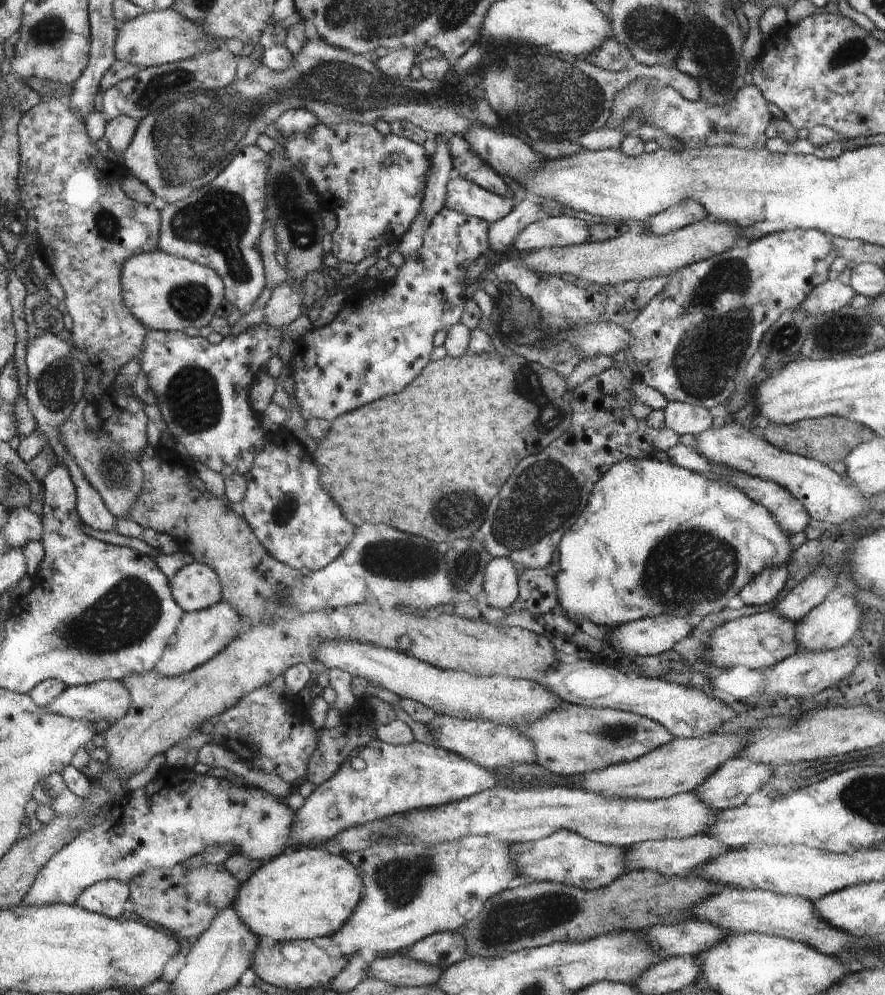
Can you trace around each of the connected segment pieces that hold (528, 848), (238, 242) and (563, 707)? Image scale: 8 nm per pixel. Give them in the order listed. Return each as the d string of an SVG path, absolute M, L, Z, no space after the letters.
M566 829L552 833L549 837L543 838L540 841L513 843L512 854L513 862L517 864L517 870L519 871L518 875L524 874L524 876L534 878L538 882L546 881L572 885L584 890L601 889L602 887L608 886L611 882L616 881L622 873L628 871L628 866L625 864L628 848L623 849L614 845L595 843L590 839L584 838L582 835Z
M257 145L246 146L238 157L208 186L196 190L190 198L163 205L161 250L212 267L226 284L227 300L240 310L253 310L256 278L265 266L256 254L256 228L266 220L266 172L270 153Z
M561 702L556 708L544 713L540 718L526 721L518 730L532 743L536 755L534 762L552 775L564 778L576 777L610 765L633 761L651 750L658 749L662 745L668 745L674 737L661 723L642 715L610 707L585 707L566 702Z

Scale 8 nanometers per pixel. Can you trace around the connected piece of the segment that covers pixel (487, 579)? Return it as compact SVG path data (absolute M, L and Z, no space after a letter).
M509 558L491 559L483 576L483 590L488 606L504 610L515 604L520 596L518 571Z

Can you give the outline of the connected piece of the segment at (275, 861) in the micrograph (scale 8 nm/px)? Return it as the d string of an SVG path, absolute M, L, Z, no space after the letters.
M303 847L286 850L263 863L254 876L250 876L245 883L241 883L238 900L234 906L241 915L242 922L245 922L257 936L267 936L279 942L314 940L336 934L349 921L364 893L362 876L358 874L358 868L348 858L340 853L318 847Z

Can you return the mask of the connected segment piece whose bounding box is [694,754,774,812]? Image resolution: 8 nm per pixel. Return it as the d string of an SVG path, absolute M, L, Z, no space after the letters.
M743 756L732 757L711 774L694 792L702 803L706 803L714 812L731 809L746 802L746 798L756 791L763 791L763 786L774 778L774 770L766 763L756 762Z

